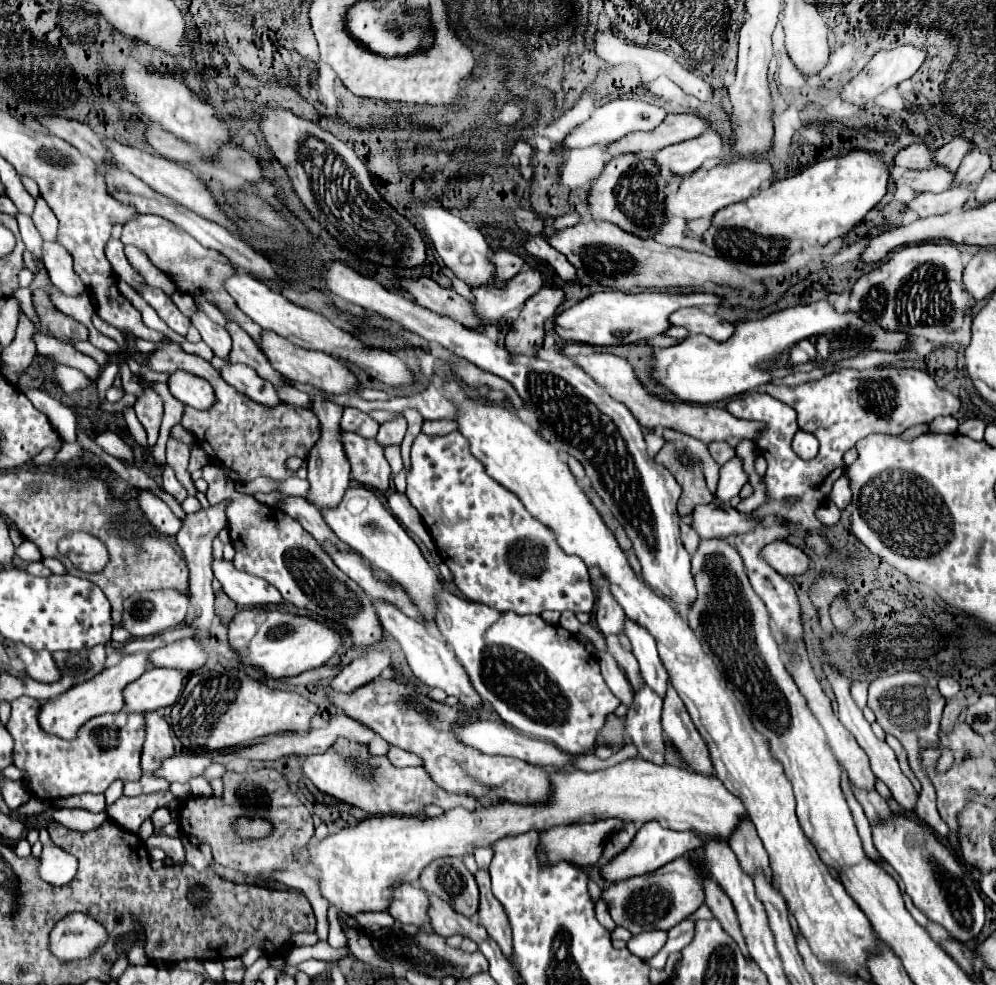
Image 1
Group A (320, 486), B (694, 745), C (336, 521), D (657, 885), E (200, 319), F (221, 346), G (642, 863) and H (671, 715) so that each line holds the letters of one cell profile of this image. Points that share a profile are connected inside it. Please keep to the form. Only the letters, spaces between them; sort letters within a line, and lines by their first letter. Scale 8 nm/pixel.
A
B H
C
D
E F
G

